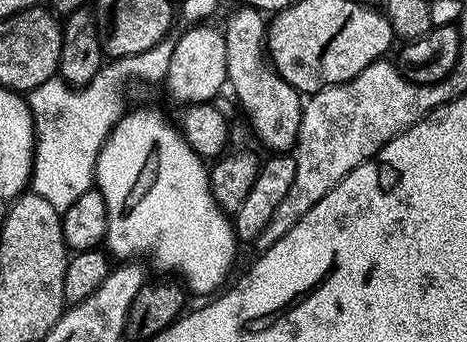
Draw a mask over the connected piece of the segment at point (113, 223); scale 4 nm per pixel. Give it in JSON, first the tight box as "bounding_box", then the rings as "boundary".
{"bounding_box":[94,107,238,297],"boundary":[[[140,107],[137,111],[129,110],[118,120],[117,124],[113,127],[113,131],[106,137],[101,152],[98,153],[94,187],[95,190],[102,193],[102,201],[106,205],[108,228],[104,234],[103,242],[106,244],[106,250],[113,260],[136,261],[141,258],[139,255],[149,255],[162,270],[173,271],[174,274],[181,275],[181,277],[176,277],[182,280],[183,286],[187,288],[191,294],[193,291],[196,295],[204,295],[203,297],[211,296],[225,286],[224,278],[231,273],[232,262],[236,259],[236,247],[238,248],[236,228],[233,220],[220,208],[219,203],[217,203],[215,197],[212,196],[212,180],[205,160],[201,159],[200,154],[188,144],[187,139],[184,137],[183,130],[181,130],[177,124],[175,127],[162,112],[155,111],[152,107]]]}

